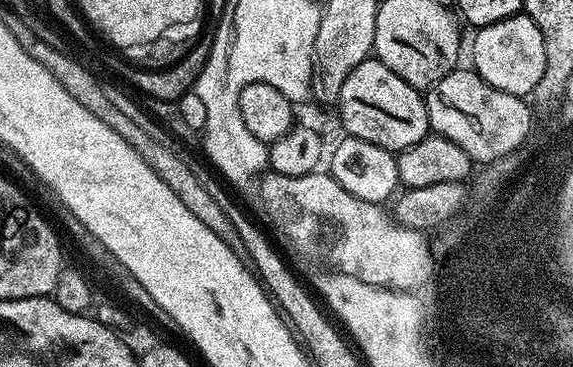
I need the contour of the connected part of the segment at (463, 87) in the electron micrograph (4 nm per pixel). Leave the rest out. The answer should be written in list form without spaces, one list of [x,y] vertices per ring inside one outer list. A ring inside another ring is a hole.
[[[457,67],[450,71],[450,75],[438,79],[438,83],[426,90],[424,102],[428,108],[429,130],[435,136],[450,139],[450,143],[458,143],[458,147],[462,147],[462,151],[466,151],[466,155],[476,163],[496,161],[499,157],[514,152],[527,139],[528,132],[532,129],[533,106],[525,98],[498,91],[498,87],[490,87],[490,83],[486,83],[486,79],[479,77],[471,67]]]

